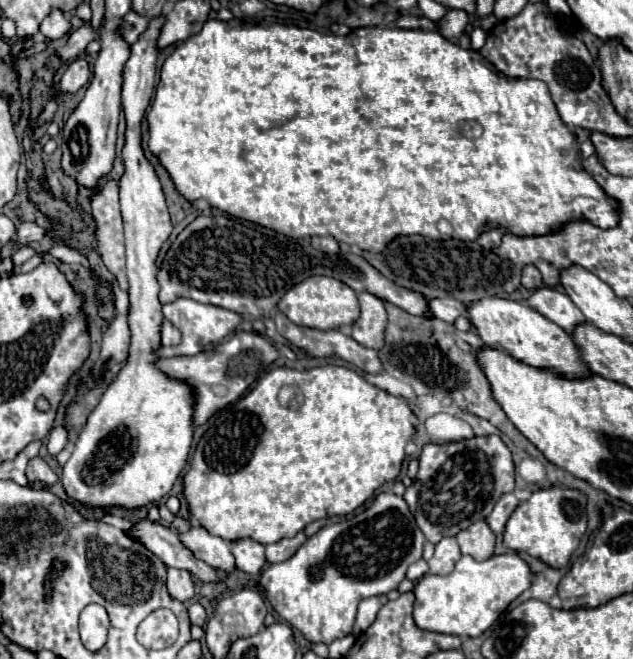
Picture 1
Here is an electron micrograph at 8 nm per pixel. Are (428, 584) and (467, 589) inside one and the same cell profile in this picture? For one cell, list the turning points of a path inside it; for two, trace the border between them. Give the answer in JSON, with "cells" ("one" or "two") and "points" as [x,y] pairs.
{"cells":"one","points":[[463,582]]}

